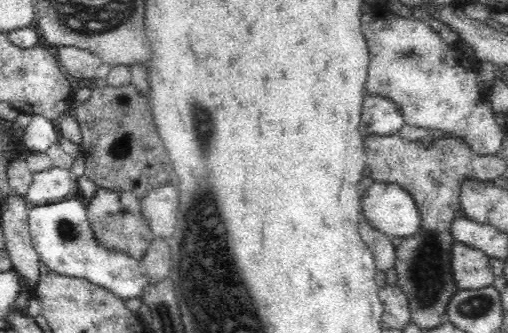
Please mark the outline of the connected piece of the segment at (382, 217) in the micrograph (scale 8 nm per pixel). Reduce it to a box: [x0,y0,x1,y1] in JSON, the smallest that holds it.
[363,182,421,240]

